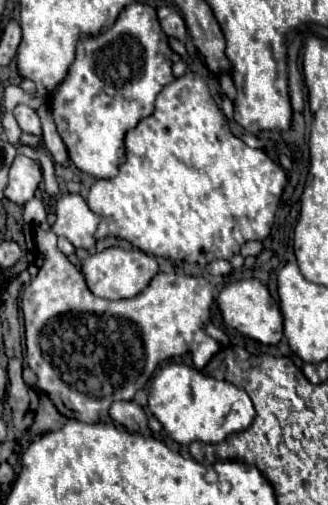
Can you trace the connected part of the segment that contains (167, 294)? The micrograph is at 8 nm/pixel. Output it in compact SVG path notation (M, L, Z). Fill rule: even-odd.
M39 228L35 232L35 244L37 250L45 254L45 264L31 280L29 292L27 288L21 292L21 310L25 314L25 360L37 374L39 390L49 398L53 396L53 402L63 416L89 424L105 422L109 420L109 406L115 400L131 400L135 392L147 384L161 362L185 354L187 350L195 358L195 368L201 370L219 350L219 342L203 332L213 304L213 286L204 277L159 272L137 296L111 302L91 294L83 274L57 250L57 236L53 230L45 232Z

